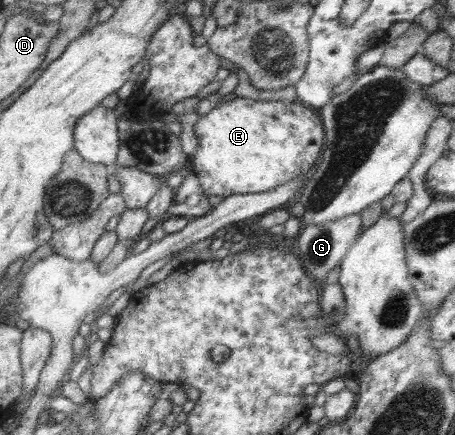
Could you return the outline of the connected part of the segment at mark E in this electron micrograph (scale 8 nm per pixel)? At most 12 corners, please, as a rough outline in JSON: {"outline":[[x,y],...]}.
{"outline":[[236,97],[194,124],[205,195],[268,192],[320,157],[318,112]]}

